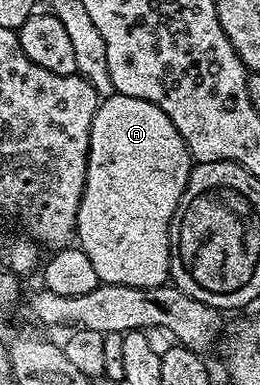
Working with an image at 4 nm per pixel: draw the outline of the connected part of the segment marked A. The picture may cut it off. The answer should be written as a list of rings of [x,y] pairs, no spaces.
[[[112,92],[111,97],[104,96],[97,107],[97,115],[93,115],[93,127],[89,131],[89,159],[87,160],[87,174],[85,175],[85,187],[81,195],[81,207],[77,211],[77,245],[89,255],[93,262],[94,269],[97,270],[100,282],[105,285],[124,285],[125,287],[157,287],[158,285],[168,284],[171,275],[171,244],[169,243],[169,231],[171,220],[177,211],[177,203],[187,186],[187,180],[193,168],[193,158],[187,149],[185,139],[173,127],[173,119],[161,111],[153,103],[145,99],[137,99],[129,95],[121,95]]]

